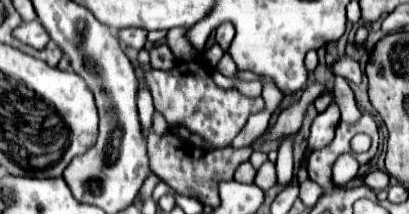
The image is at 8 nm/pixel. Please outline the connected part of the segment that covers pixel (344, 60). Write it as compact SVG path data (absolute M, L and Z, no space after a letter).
M343 54L343 56L335 62L333 72L339 74L339 76L343 76L343 78L347 78L347 80L353 82L353 84L361 84L361 80L363 80L363 70L361 70L359 64L357 64L353 58L349 58L347 54Z

